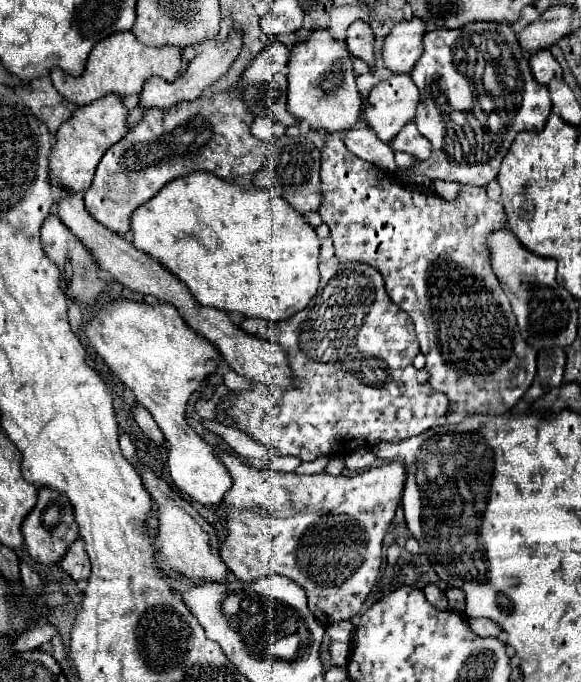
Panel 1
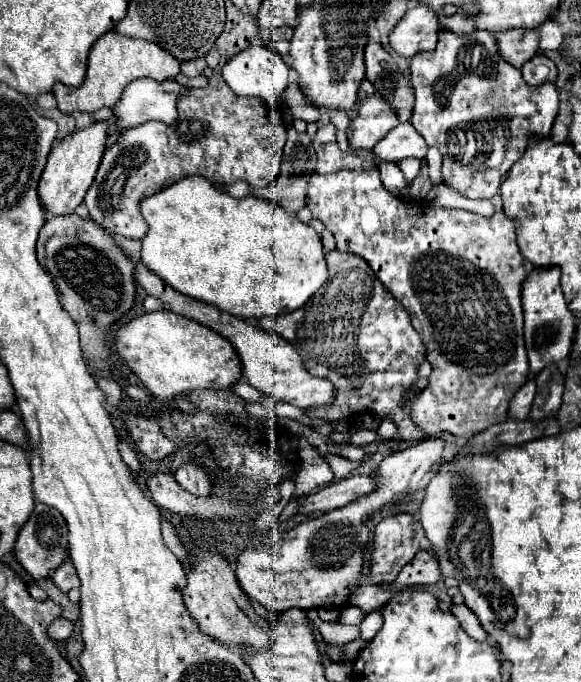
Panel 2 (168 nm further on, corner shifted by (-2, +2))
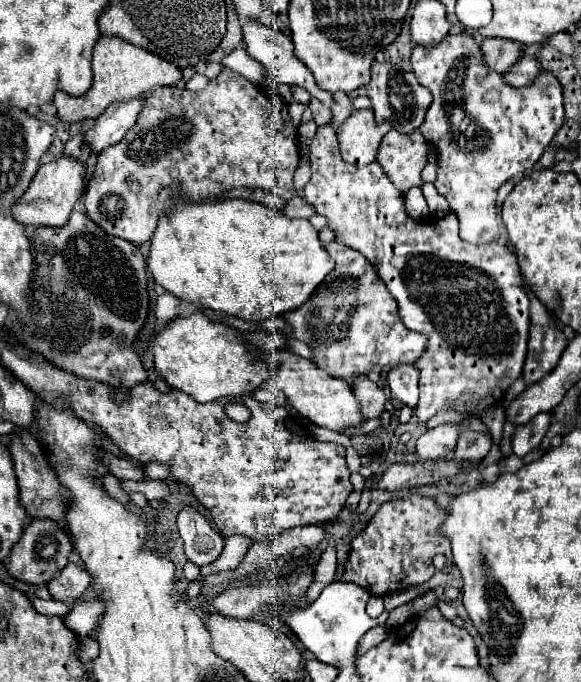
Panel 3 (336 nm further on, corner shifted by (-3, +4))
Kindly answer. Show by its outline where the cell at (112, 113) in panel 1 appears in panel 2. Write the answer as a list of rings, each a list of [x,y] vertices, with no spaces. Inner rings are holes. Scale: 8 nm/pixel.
[[[92,121],[90,125],[76,129],[74,133],[56,143],[52,153],[48,155],[48,163],[38,183],[38,195],[50,213],[70,215],[84,201],[84,195],[90,189],[94,175],[98,171],[102,153],[106,149],[106,141],[108,141],[106,121]]]

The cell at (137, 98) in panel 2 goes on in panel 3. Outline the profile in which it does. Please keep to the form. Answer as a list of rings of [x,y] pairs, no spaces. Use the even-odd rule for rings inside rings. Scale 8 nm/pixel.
[[[141,97],[127,103],[113,103],[107,111],[95,119],[95,125],[85,133],[83,143],[91,153],[101,153],[105,147],[119,143],[119,139],[135,125],[141,111]]]

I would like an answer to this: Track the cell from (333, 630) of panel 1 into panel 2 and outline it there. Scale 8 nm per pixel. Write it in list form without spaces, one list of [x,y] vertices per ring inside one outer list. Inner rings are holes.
[[[350,605],[350,607],[346,607],[346,609],[340,613],[338,623],[344,623],[344,625],[360,625],[362,619],[364,619],[364,613],[362,613],[358,607]]]

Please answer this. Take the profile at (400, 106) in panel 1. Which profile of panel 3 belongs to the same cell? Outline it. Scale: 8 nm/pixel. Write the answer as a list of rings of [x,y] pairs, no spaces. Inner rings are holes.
[[[353,111],[337,129],[341,157],[351,165],[369,165],[377,159],[381,139],[391,129],[389,123],[377,125],[373,111]]]

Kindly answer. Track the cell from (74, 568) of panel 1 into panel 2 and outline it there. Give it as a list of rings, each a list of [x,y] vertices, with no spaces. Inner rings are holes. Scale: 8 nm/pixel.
[[[64,561],[64,565],[60,565],[54,575],[52,575],[56,587],[64,593],[68,593],[70,589],[78,589],[80,587],[80,579],[78,579],[78,573],[72,565],[72,561]]]

